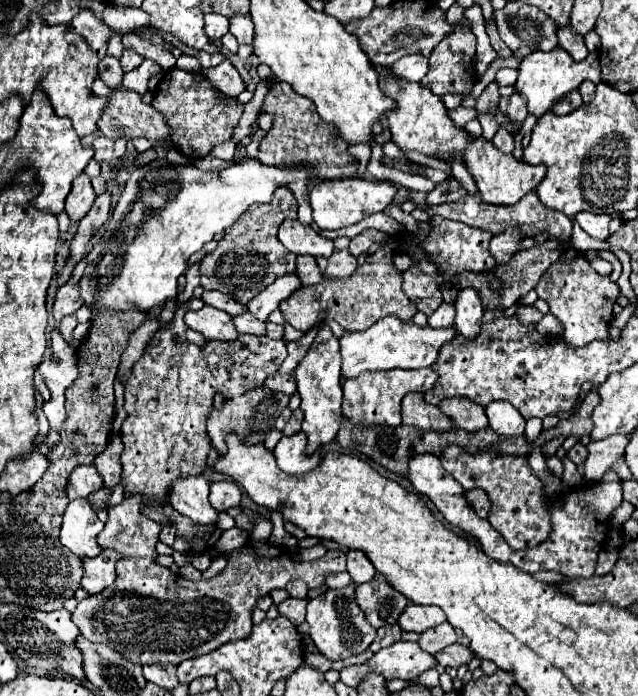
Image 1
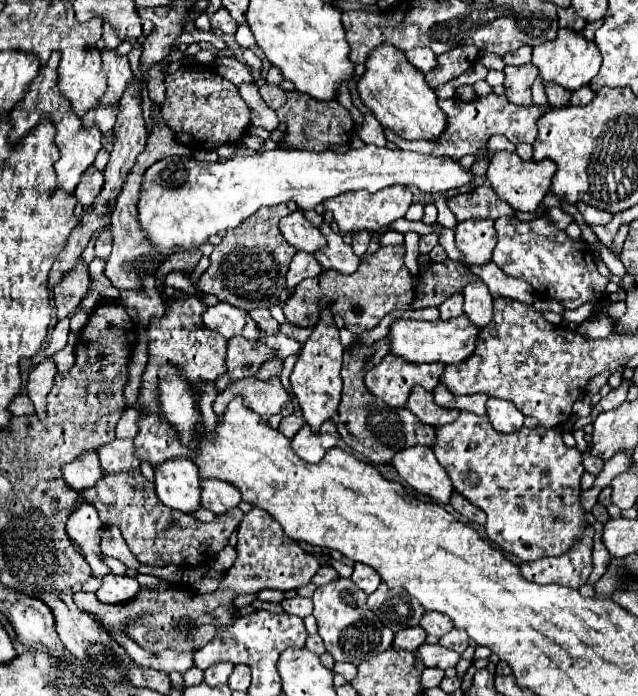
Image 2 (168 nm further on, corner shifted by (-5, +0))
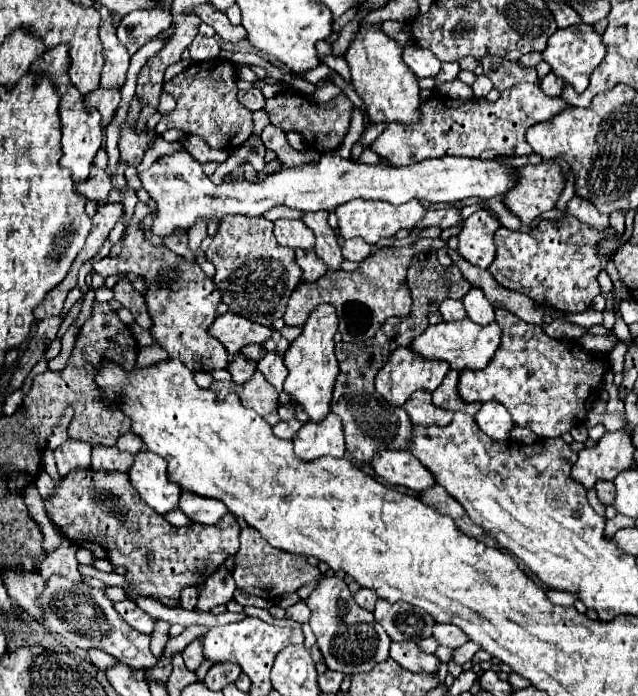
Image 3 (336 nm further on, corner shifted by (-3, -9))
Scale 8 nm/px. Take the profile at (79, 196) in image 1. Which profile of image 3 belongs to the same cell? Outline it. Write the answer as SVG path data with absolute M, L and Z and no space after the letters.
M92 167L90 177L88 177L84 183L76 185L76 189L78 189L88 201L100 203L102 199L108 197L108 193L110 193L110 189L112 189L112 183L110 183L110 177L108 177L108 173L106 173L104 169Z

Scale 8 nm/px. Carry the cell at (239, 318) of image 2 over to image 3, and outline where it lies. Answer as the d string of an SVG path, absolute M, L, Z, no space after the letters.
M230 311L218 315L210 327L210 335L216 337L228 353L238 353L242 347L250 343L264 343L270 339L272 329L252 323L240 315L232 315Z

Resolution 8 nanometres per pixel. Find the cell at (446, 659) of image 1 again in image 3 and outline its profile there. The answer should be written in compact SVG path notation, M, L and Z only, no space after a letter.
M392 643L390 657L412 673L434 673L438 669L438 657L420 651L418 645L408 643Z

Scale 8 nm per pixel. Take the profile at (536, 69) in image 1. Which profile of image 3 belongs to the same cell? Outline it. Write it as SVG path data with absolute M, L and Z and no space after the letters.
M578 23L576 27L566 27L566 29L558 29L550 41L548 47L542 53L542 59L546 63L550 63L552 73L556 73L558 77L562 77L566 83L570 83L578 93L582 93L588 87L588 79L592 75L592 71L602 63L606 55L606 47L602 43L602 35L598 35L594 31L594 25L584 25Z

